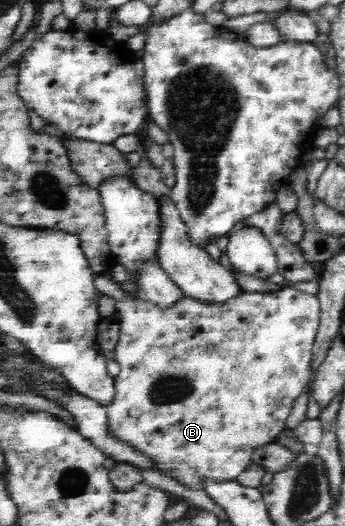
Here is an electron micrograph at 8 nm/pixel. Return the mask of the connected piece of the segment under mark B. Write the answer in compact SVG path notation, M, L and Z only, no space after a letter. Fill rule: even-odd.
M103 274L96 275L94 286L99 293L108 295L115 301L115 309L118 315L120 326L119 340L115 346L114 360L120 366L120 372L115 377L115 394L112 403L107 405L108 427L111 433L118 439L123 439L132 447L137 447L146 455L153 457L159 471L166 475L164 469L173 469L172 479L192 489L204 489L204 481L228 481L236 479L248 465L251 464L250 455L254 447L266 445L276 441L277 435L285 428L285 423L291 415L291 409L295 399L304 392L304 385L310 379L312 362L312 348L319 328L319 317L321 307L315 295L306 295L296 290L292 285L280 287L275 292L242 292L236 295L229 302L223 304L204 304L198 300L184 296L180 301L174 303L171 308L158 308L156 304L142 297L132 297L125 292L118 284L106 278Z

